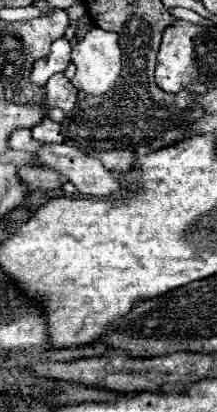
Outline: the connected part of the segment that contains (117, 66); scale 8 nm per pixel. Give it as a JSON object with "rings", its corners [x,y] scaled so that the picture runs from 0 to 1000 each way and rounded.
{"rings":[[[429,66],[373,100],[336,109],[327,148],[355,158],[355,177],[327,192],[336,211],[355,221],[382,221],[392,231],[484,231],[530,211],[530,197],[558,177],[558,119],[539,109],[539,85],[475,75],[456,66]]]}

